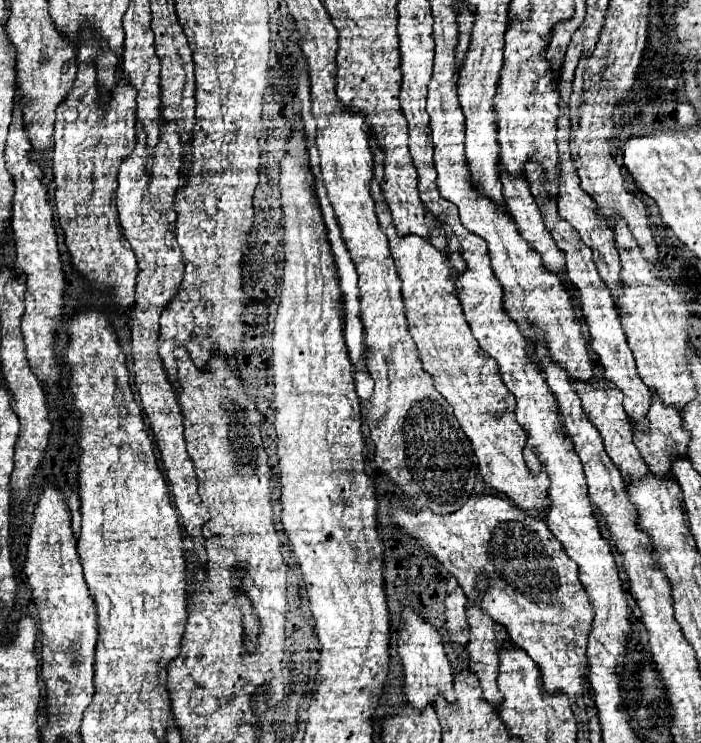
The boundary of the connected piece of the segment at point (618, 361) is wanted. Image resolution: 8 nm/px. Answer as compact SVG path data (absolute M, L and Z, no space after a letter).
M533 163L533 165L527 165L527 181L531 185L531 193L543 213L543 219L545 219L545 227L549 229L551 237L555 239L557 247L561 251L565 251L567 255L567 279L577 287L579 295L581 295L581 309L583 309L583 317L589 325L589 333L591 333L591 349L599 355L599 361L603 365L603 371L605 371L605 377L611 379L625 395L623 399L623 407L627 411L627 415L643 429L647 429L647 411L649 411L649 405L651 405L651 393L649 393L649 387L643 383L643 379L639 377L637 369L635 369L635 357L627 345L627 337L623 333L623 327L621 327L621 321L619 321L619 313L613 305L613 299L605 287L605 283L601 281L599 273L597 273L597 267L591 259L591 249L581 241L579 233L559 217L557 213L557 203L555 201L549 201L547 197L547 191L543 189L543 169Z

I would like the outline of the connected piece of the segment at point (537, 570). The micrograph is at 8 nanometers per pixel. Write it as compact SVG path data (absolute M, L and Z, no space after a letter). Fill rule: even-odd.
M471 495L461 509L437 515L431 509L411 511L401 499L391 501L391 519L397 527L401 527L409 537L413 537L423 551L427 551L431 557L437 559L463 587L465 595L471 601L479 601L483 613L487 613L493 621L501 623L507 631L511 641L525 649L529 657L539 665L543 673L545 689L555 693L567 693L571 705L575 703L579 707L577 721L581 725L587 723L585 715L585 703L583 703L583 677L589 673L587 669L587 633L591 629L591 603L585 595L585 589L579 581L579 571L575 561L571 561L563 549L563 545L553 537L549 527L543 519L535 519L527 515L523 509L513 505L509 499L501 499L499 495ZM477 577L489 579L489 585L485 591L479 591Z

